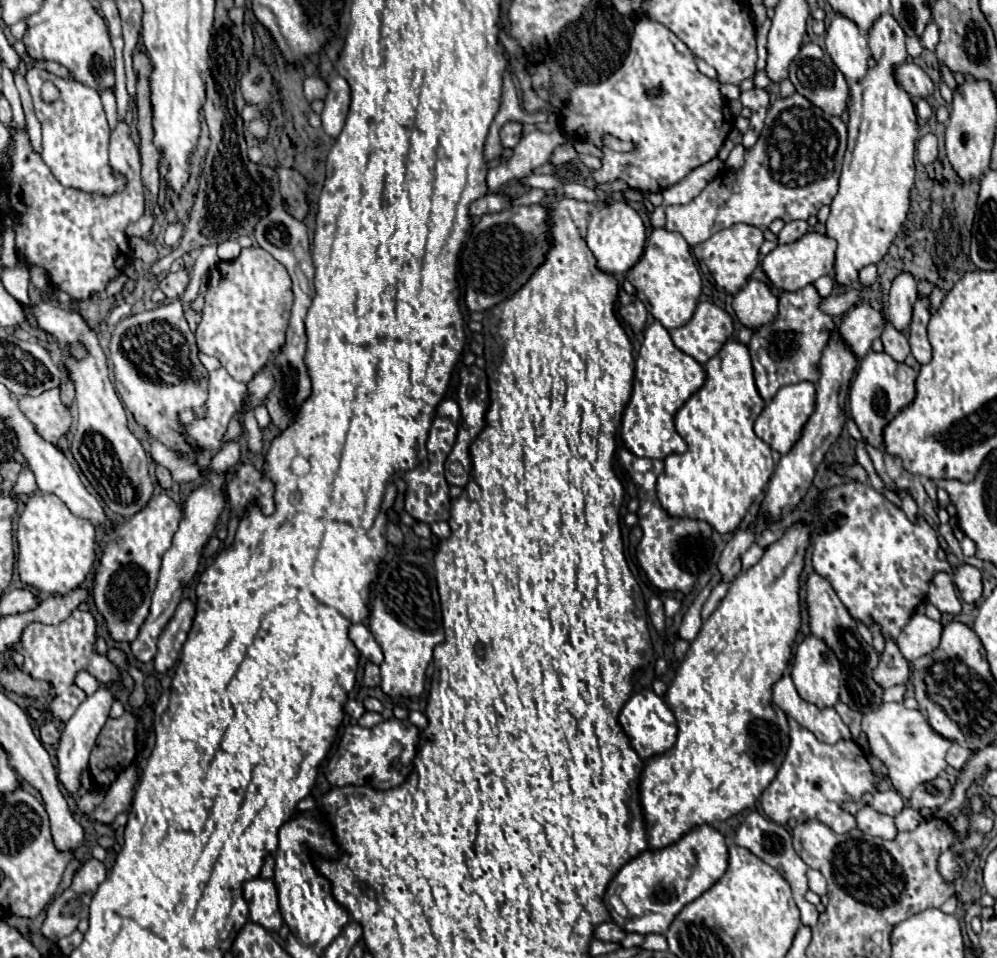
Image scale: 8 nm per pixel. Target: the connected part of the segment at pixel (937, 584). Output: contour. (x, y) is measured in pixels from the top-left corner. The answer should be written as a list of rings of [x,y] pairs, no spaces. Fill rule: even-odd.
[[[938,573],[928,591],[928,601],[940,609],[940,613],[946,615],[958,615],[960,613],[960,599],[956,595],[956,587],[952,583],[952,577],[946,573]]]

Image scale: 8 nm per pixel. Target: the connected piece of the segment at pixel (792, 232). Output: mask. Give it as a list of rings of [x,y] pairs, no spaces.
[[[790,221],[790,223],[786,223],[784,229],[778,233],[778,243],[780,243],[780,245],[794,243],[794,241],[798,241],[806,231],[808,231],[808,223],[806,223],[806,221]]]

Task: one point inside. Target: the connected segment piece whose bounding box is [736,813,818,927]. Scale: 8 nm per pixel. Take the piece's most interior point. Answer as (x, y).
(772, 843)

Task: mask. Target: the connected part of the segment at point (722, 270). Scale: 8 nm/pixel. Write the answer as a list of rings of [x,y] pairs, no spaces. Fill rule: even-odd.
[[[738,223],[738,225],[732,225],[728,229],[722,229],[718,233],[714,233],[708,241],[696,245],[692,251],[694,251],[694,257],[698,259],[698,265],[700,269],[710,275],[710,279],[724,287],[726,291],[732,291],[736,293],[736,289],[746,281],[746,277],[752,275],[752,271],[756,269],[758,265],[758,257],[760,257],[760,245],[764,243],[764,237],[762,237],[762,231],[752,227],[752,225],[746,225],[746,223]]]

